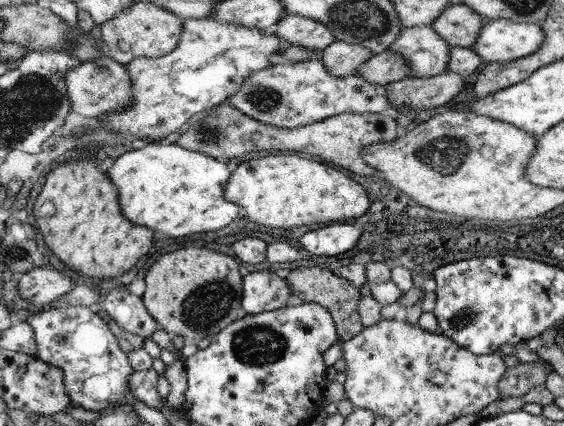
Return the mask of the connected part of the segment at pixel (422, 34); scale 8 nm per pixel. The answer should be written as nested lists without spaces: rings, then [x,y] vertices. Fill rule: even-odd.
[[[429,26],[402,27],[399,36],[390,44],[387,50],[400,53],[410,64],[415,77],[431,77],[447,70],[449,59],[449,44]]]

